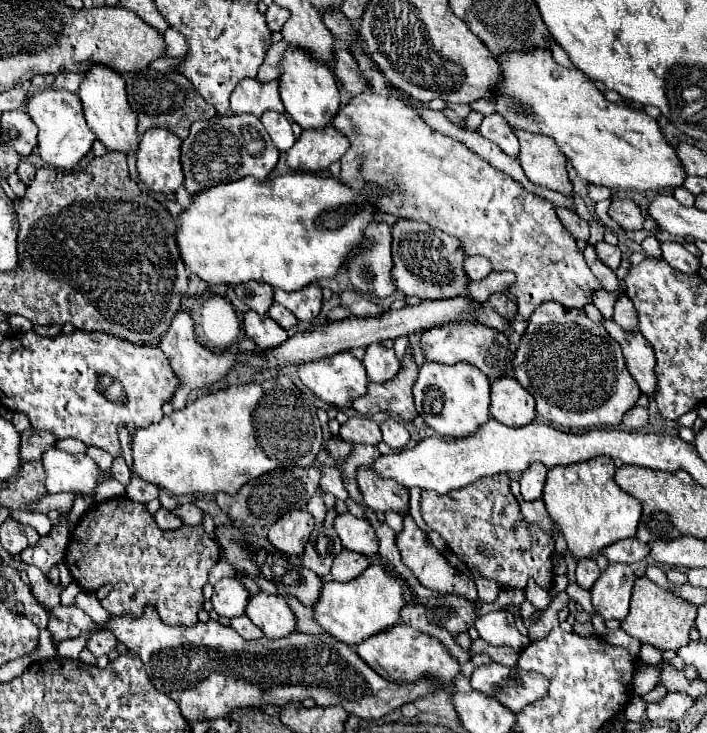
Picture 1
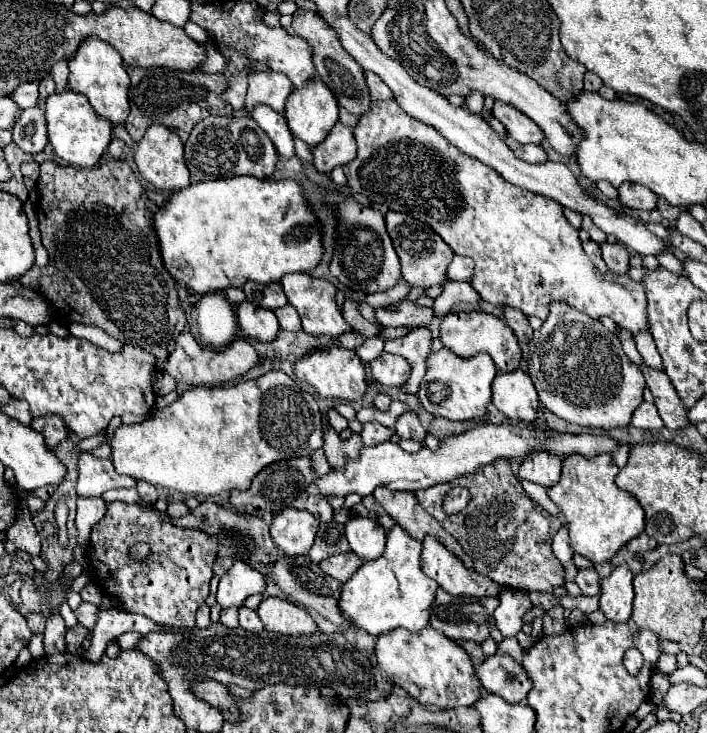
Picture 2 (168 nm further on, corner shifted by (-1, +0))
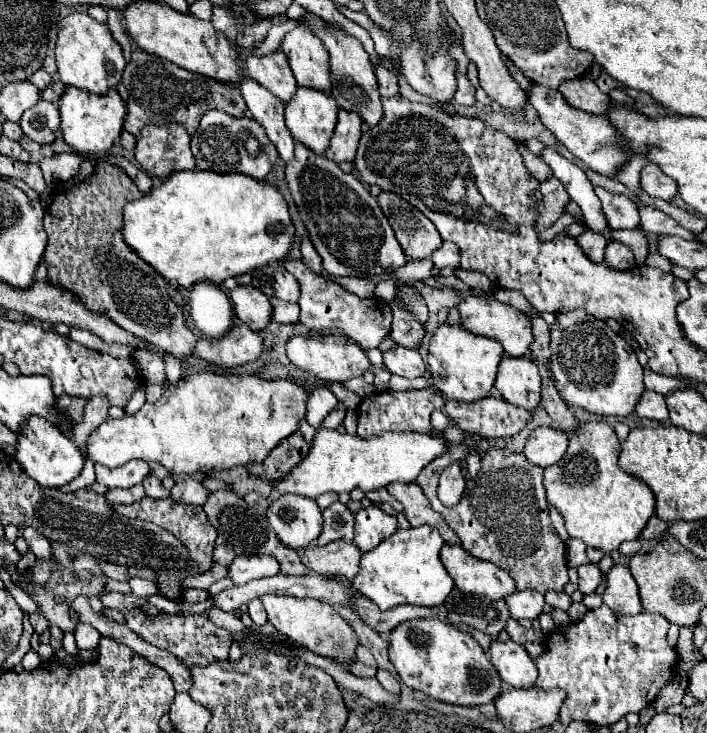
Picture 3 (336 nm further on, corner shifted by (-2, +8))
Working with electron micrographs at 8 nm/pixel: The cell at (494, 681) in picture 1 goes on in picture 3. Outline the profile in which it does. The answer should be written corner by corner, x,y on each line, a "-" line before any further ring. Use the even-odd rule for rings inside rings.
508,640
508,642
492,642
490,650
490,662
500,674
502,682
506,682
512,688
532,688
538,676
538,670
534,666
534,660
528,656
528,652

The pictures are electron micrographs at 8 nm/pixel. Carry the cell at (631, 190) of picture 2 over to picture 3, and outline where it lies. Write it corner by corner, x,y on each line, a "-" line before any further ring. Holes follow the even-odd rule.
648,164
642,168
640,186
652,198
672,200
676,196
676,182
672,182
672,178
664,176
654,164

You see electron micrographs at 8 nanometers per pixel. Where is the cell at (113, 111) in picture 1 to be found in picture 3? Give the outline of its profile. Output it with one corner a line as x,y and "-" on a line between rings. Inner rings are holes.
72,12
58,20
58,44
56,44
58,76
64,86
76,86
92,94
104,94
122,80
126,66
122,46
114,40
106,24
96,22
86,12

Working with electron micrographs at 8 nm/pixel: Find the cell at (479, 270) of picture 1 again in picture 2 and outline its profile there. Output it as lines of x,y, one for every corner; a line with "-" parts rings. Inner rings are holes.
453,256
451,264
447,266
447,280
469,280
473,272
473,264
471,258
465,256

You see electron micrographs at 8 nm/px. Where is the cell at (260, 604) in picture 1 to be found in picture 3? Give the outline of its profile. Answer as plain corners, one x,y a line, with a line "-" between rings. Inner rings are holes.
264,596
260,598
266,612
268,622
286,638
290,638
294,644
300,644
314,654
320,654
324,658
332,658
338,664
350,664
354,650
358,646
358,638
352,632
350,624
330,606
314,598
294,598
294,596

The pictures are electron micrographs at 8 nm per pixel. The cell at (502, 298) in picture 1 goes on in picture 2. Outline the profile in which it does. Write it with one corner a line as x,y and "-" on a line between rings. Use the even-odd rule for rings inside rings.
503,308
503,318
505,318
505,324
509,328
513,328
515,336
519,338
519,344
527,346
533,338
533,328
529,326
527,316
515,308

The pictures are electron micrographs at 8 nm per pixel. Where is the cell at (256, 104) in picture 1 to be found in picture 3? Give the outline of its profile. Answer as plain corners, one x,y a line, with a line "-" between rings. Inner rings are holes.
278,50
270,56
254,56
252,52
248,52
246,58
246,76
262,84
282,102
290,102
296,92
296,80
284,52

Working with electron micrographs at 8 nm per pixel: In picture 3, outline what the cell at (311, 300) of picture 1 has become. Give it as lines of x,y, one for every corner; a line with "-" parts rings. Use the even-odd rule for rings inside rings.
286,260
284,268
300,282
300,300
298,300
300,310
302,310
300,322
308,330
330,330
330,328
342,330
346,336
350,336
364,350
378,348
382,338
390,334
392,312
386,302
376,300
376,298
360,300
358,296
350,294
334,280
326,280
326,278
314,274
312,270
308,270
306,264
300,260

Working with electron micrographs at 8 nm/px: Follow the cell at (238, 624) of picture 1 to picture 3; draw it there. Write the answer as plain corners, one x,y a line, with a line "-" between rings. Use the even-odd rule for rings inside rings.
258,598
248,602
248,614
254,620
254,624
258,624
258,626
266,624
266,612
264,612
264,606
262,606
262,602

